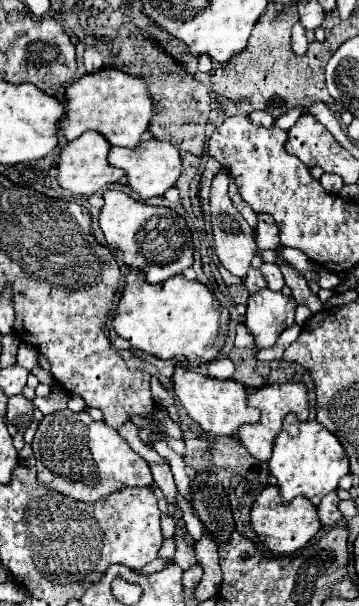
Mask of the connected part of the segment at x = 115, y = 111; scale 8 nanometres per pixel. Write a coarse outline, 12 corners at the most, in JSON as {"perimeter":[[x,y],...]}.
{"perimeter":[[103,68],[65,90],[67,140],[141,142],[153,116],[143,78]]}

